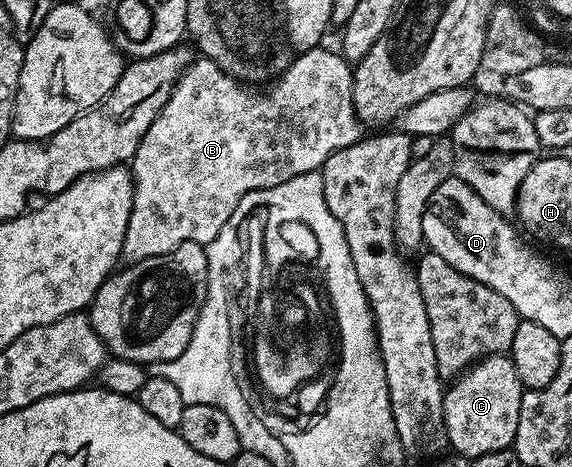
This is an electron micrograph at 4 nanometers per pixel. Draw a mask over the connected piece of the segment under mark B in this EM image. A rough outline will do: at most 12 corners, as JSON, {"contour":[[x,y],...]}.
{"contour":[[200,56],[145,131],[124,262],[206,247],[242,197],[359,140],[352,66],[271,94]]}

